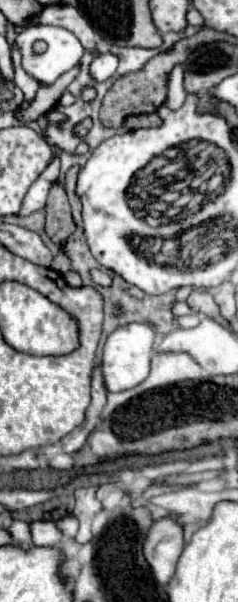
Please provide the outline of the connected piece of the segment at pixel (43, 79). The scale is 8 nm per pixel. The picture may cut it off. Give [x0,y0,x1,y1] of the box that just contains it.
[16,25,84,85]

